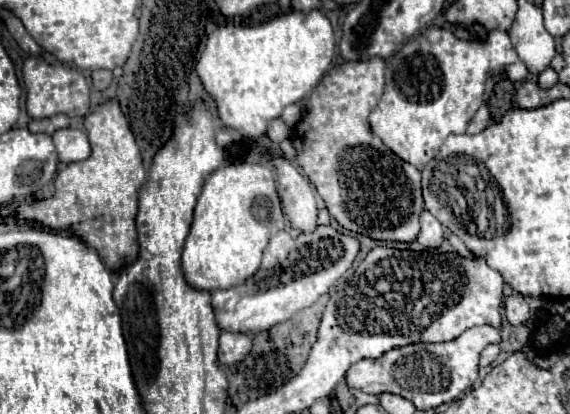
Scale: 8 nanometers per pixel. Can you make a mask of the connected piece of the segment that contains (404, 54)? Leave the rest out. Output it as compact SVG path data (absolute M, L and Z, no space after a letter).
M430 26L420 40L404 44L404 48L394 54L386 64L386 86L378 106L370 112L372 132L404 162L414 164L422 170L440 150L446 136L464 134L470 118L482 106L484 84L492 72L506 74L508 80L518 82L528 76L524 62L518 58L510 44L510 36L504 30L488 32L484 42L478 40L458 40L446 26Z

